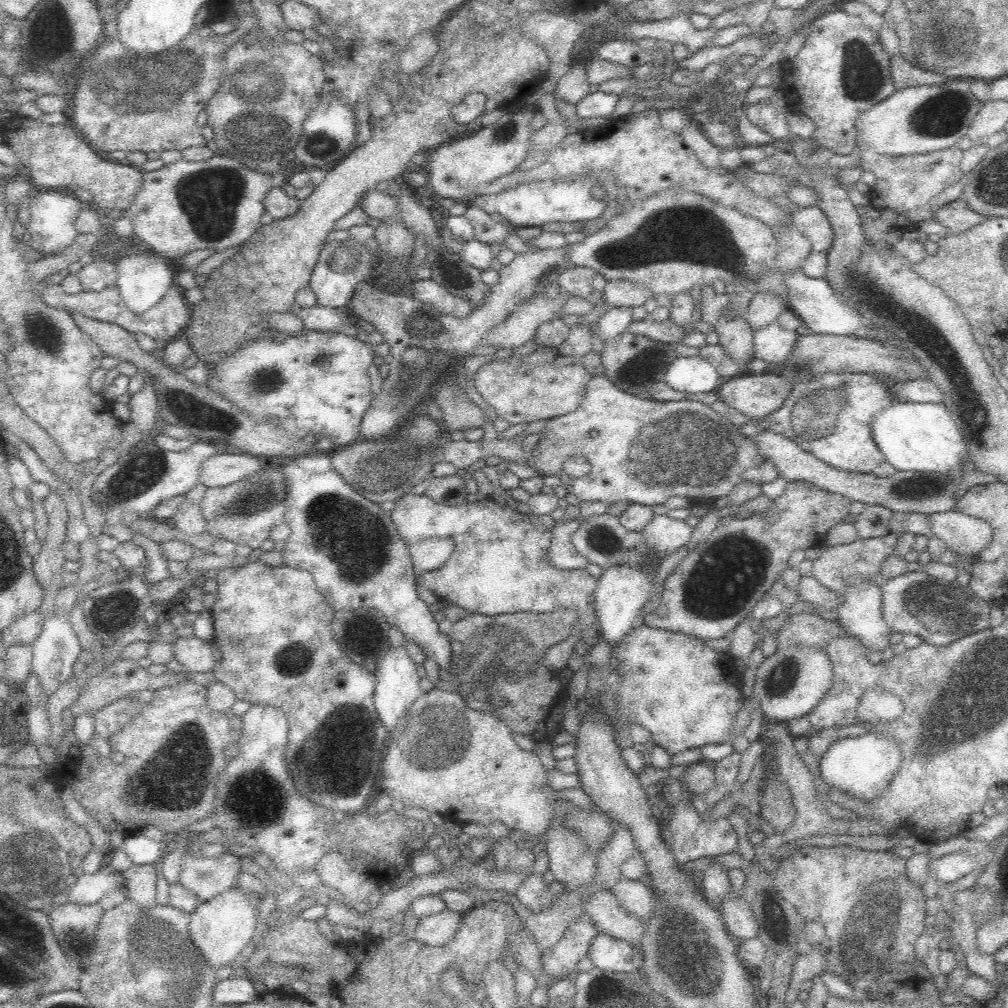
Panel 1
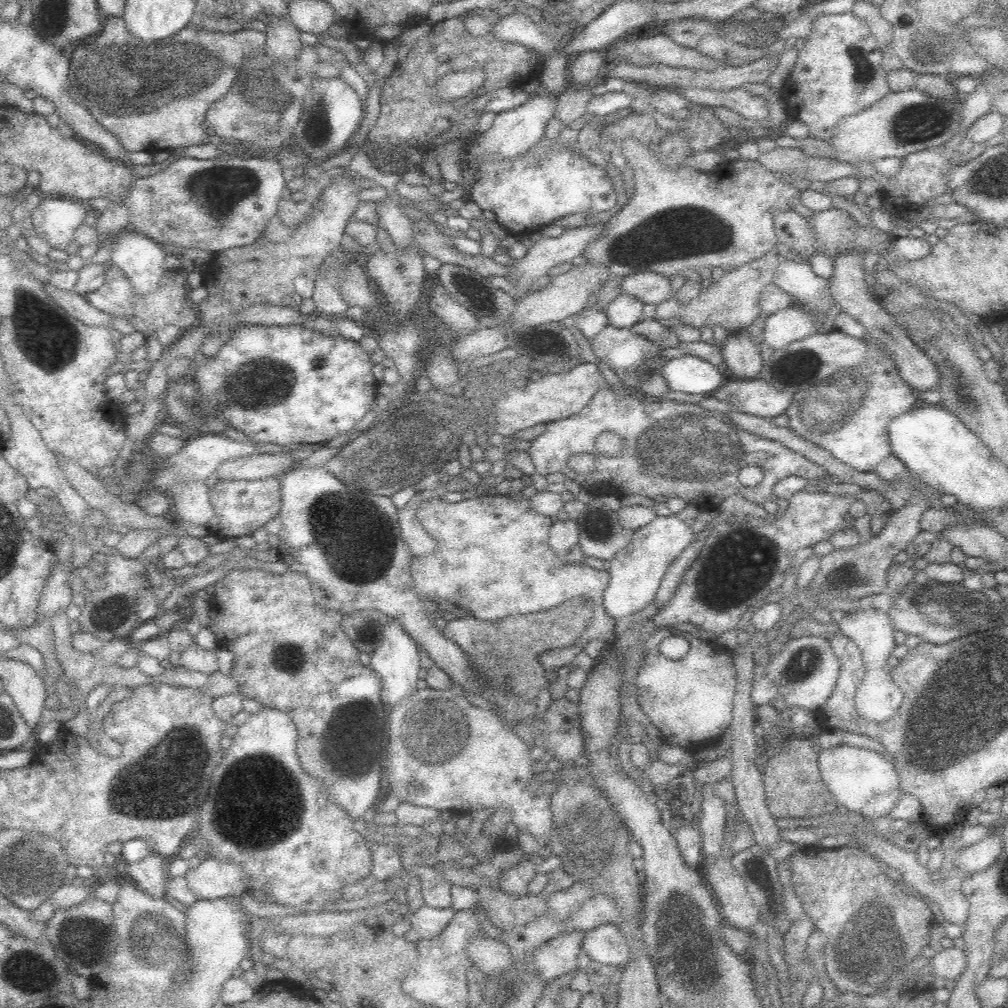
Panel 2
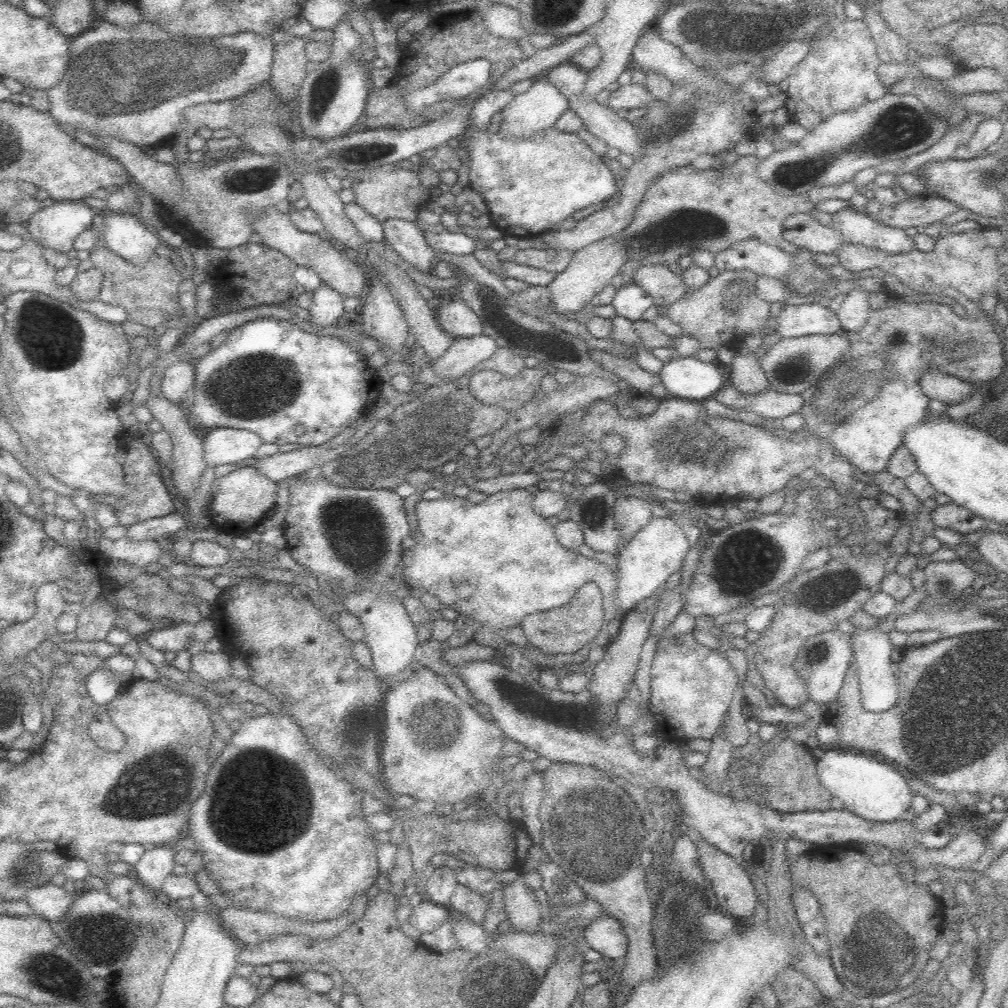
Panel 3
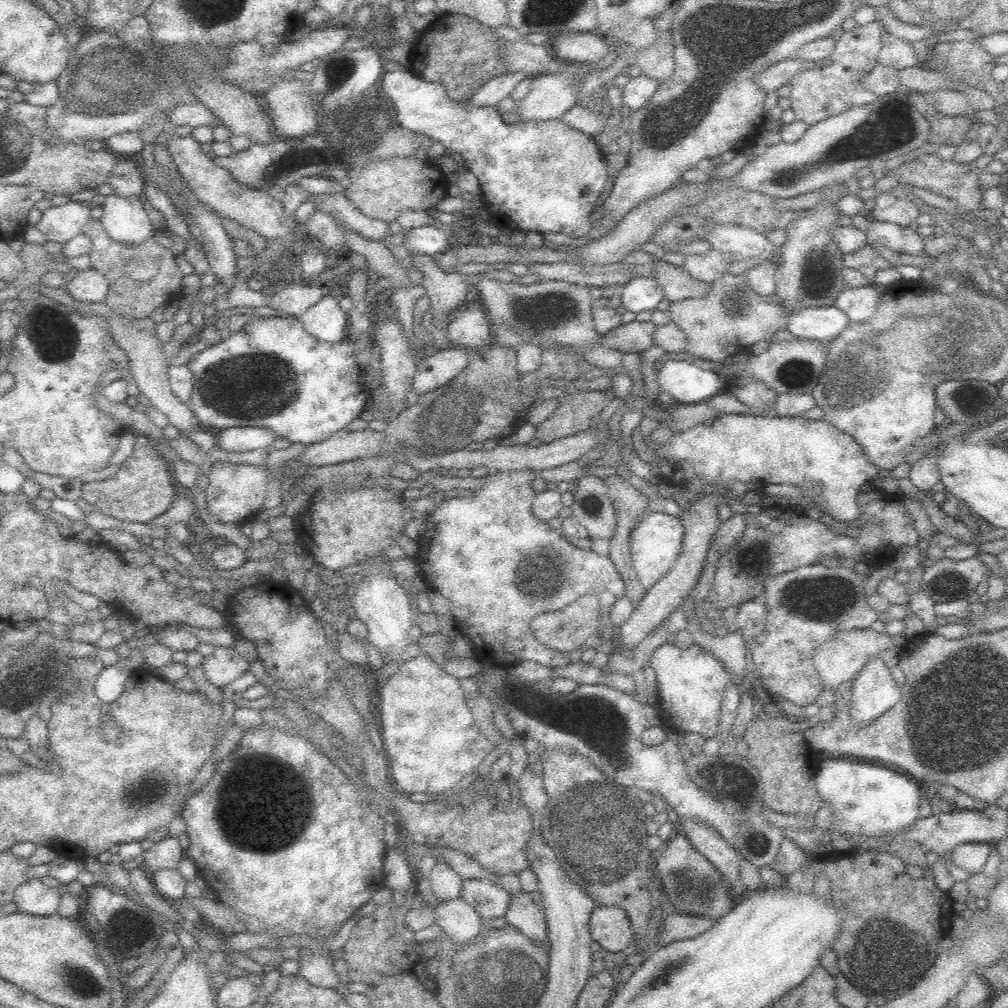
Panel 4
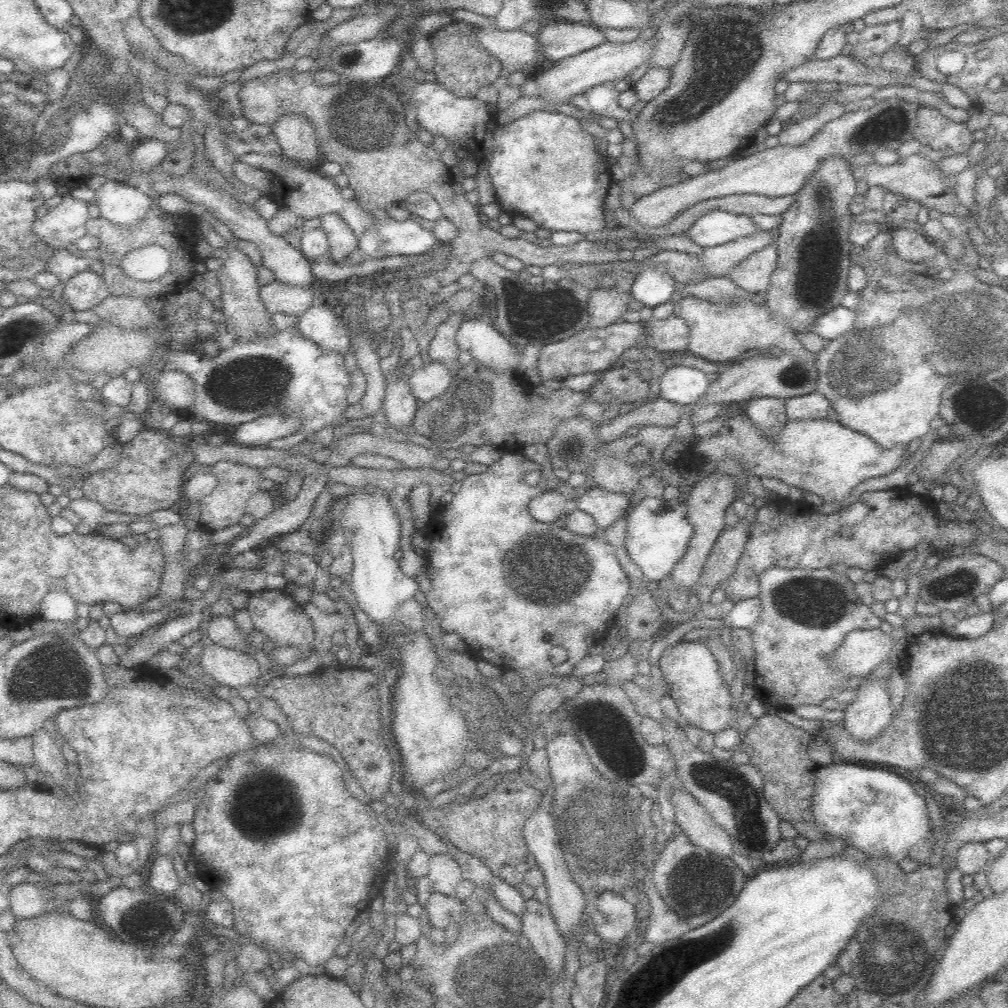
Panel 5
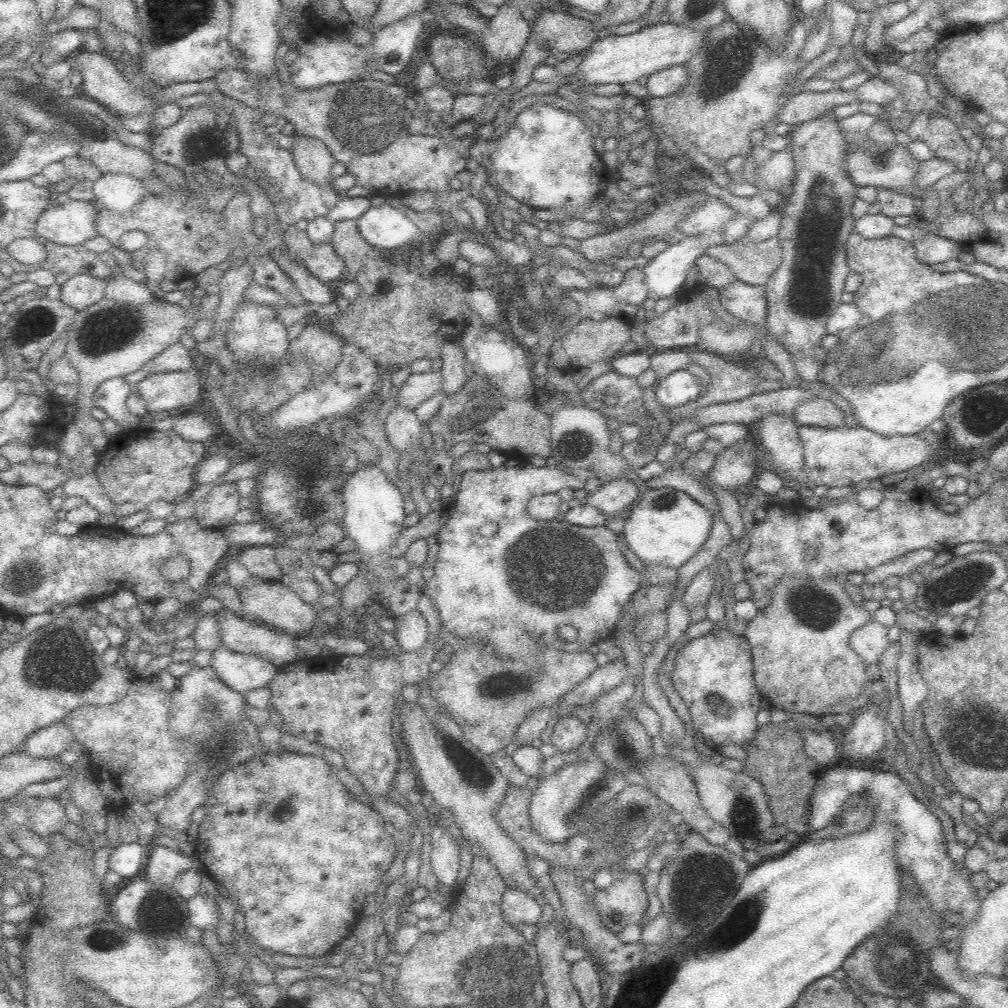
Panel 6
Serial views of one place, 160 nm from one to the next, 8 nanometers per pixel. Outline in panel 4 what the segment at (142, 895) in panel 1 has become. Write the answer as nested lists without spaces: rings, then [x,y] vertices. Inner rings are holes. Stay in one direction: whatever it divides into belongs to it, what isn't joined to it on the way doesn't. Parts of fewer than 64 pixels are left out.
[[[168,835],[144,851],[139,861],[143,861],[143,866],[148,866],[151,874],[154,874],[156,870],[161,868],[176,869],[178,862],[183,858],[182,852],[183,849],[180,847],[178,838]]]

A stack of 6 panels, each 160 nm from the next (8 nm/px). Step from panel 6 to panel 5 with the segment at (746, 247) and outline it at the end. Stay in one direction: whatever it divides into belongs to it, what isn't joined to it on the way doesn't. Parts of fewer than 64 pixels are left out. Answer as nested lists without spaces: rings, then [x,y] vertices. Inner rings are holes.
[[[773,240],[768,246],[753,252],[734,266],[728,275],[740,289],[748,293],[766,293],[777,258],[776,241]]]

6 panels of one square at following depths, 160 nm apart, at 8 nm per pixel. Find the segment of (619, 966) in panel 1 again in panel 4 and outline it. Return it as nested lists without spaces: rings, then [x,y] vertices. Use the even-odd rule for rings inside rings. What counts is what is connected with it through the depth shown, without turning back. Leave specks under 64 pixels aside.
[[[597,905],[592,909],[589,920],[592,940],[597,942],[608,957],[622,956],[634,937],[634,928],[626,911],[620,906]]]

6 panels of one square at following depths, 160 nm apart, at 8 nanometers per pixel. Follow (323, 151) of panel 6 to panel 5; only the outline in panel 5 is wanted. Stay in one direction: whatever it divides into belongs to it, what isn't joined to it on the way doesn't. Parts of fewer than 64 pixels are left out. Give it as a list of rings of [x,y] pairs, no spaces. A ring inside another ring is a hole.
[[[284,114],[272,125],[283,156],[306,167],[317,167],[323,161],[314,125],[299,114]]]

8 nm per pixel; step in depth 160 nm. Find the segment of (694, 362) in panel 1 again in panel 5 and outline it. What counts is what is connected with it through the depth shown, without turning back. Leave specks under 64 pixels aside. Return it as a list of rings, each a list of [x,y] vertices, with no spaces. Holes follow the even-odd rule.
[[[688,366],[668,367],[660,377],[658,396],[681,405],[692,404],[706,392],[710,384],[706,375],[702,370]]]

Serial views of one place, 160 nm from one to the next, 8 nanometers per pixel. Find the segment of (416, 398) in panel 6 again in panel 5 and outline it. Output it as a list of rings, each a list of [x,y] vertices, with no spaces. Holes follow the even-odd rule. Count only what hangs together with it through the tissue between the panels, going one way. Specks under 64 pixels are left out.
[[[431,361],[415,368],[412,375],[407,378],[407,383],[414,397],[428,402],[446,392],[453,376],[454,372],[447,362]]]

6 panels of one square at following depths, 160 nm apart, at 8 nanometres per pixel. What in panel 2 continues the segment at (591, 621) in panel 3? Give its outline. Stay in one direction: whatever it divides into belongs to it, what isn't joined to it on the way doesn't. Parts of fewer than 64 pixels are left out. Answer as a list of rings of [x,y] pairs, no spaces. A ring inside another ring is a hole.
[[[574,597],[549,610],[508,616],[499,622],[482,621],[472,616],[449,618],[442,634],[468,655],[472,669],[480,679],[480,687],[490,691],[489,700],[510,693],[516,699],[524,697],[535,703],[539,690],[552,684],[536,658],[545,655],[547,650],[572,646],[578,639],[586,637],[593,611],[588,597]]]

